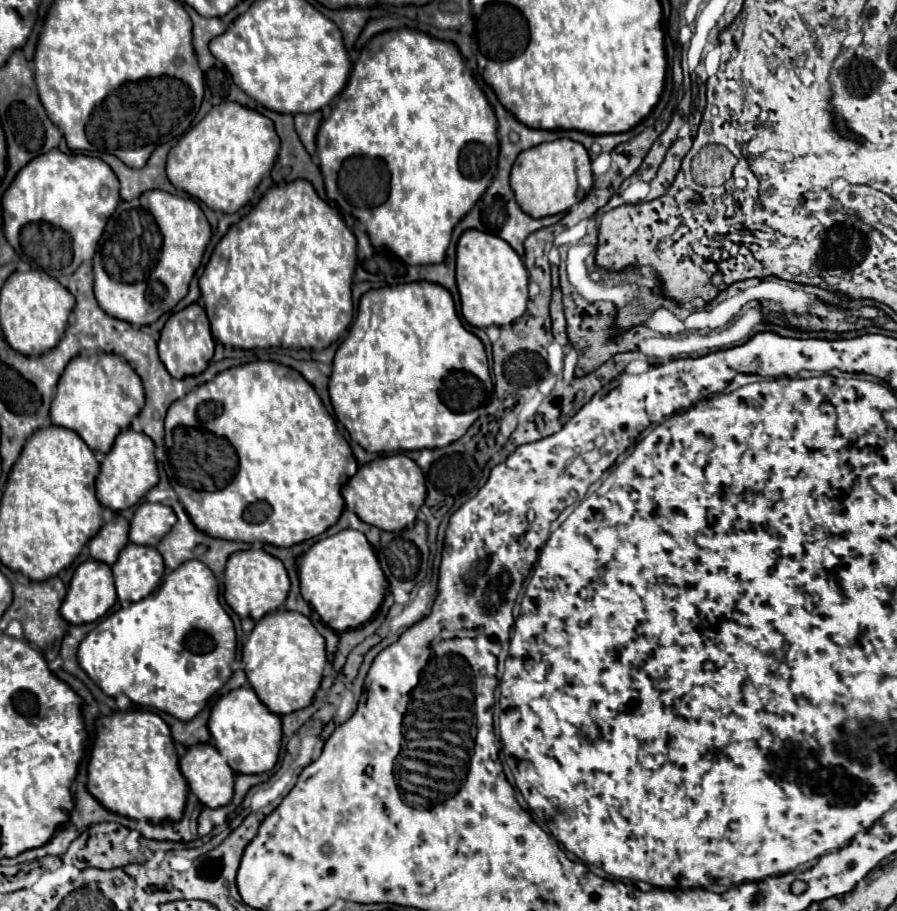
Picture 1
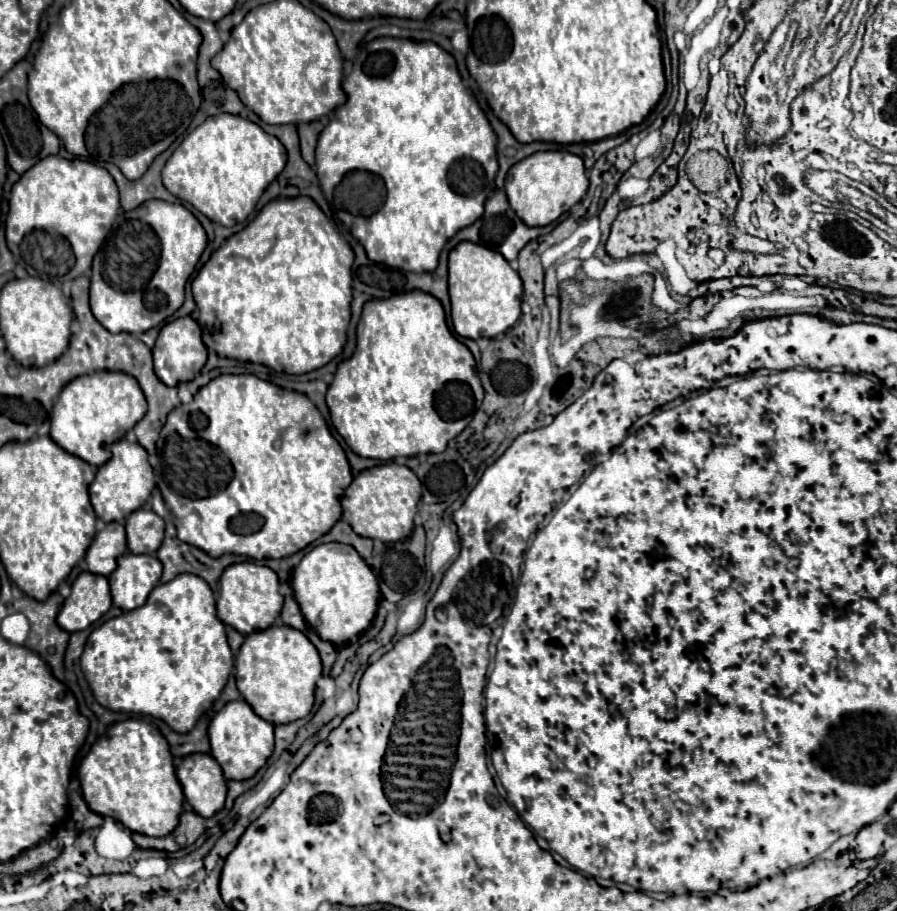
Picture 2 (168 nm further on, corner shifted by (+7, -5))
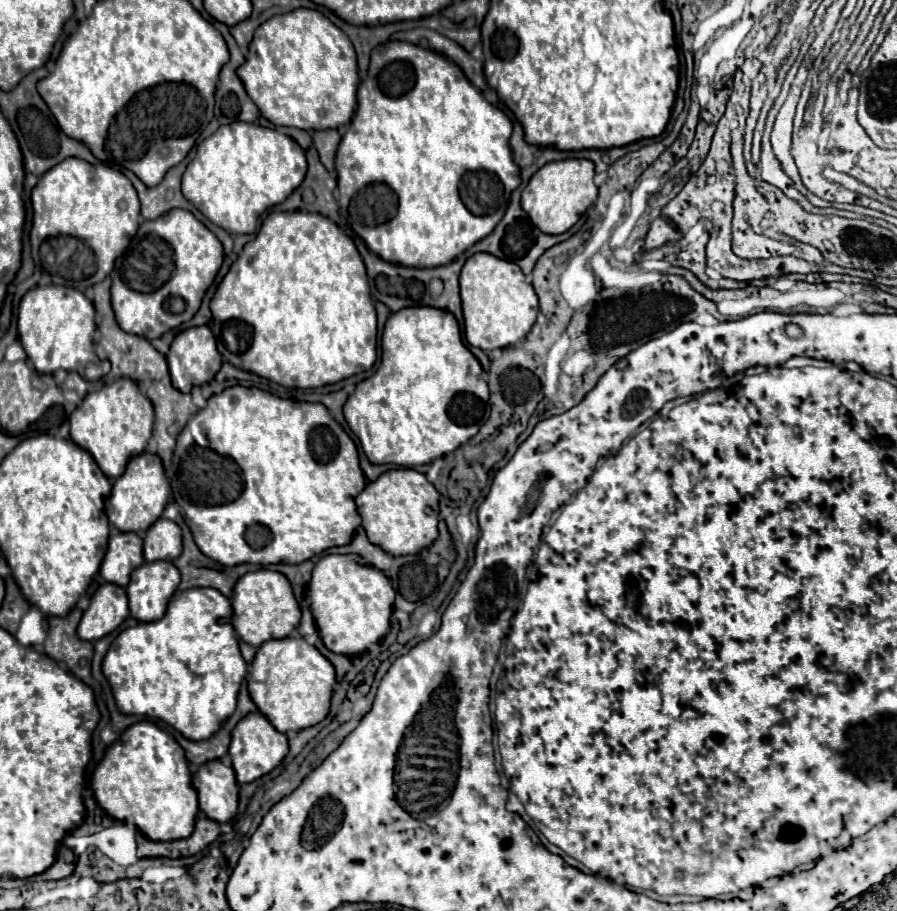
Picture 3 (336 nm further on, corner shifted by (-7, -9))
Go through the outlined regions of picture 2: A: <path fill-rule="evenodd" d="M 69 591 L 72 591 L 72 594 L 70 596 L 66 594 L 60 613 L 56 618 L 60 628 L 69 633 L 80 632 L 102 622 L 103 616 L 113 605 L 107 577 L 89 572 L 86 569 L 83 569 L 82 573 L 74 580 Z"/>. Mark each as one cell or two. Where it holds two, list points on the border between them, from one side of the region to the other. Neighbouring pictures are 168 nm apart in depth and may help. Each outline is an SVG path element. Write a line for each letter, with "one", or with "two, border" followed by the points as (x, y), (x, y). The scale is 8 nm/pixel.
A: one

